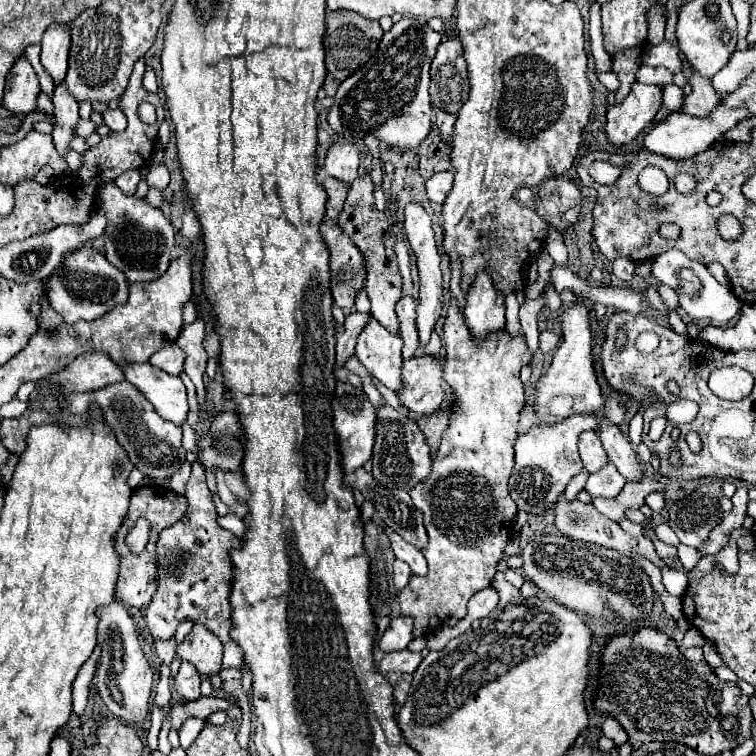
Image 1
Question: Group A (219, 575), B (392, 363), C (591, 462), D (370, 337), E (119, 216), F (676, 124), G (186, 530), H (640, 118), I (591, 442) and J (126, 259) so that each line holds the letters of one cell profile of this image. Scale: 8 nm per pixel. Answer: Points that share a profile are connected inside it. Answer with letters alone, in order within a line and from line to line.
A G
B D
C I
E J
F
H

